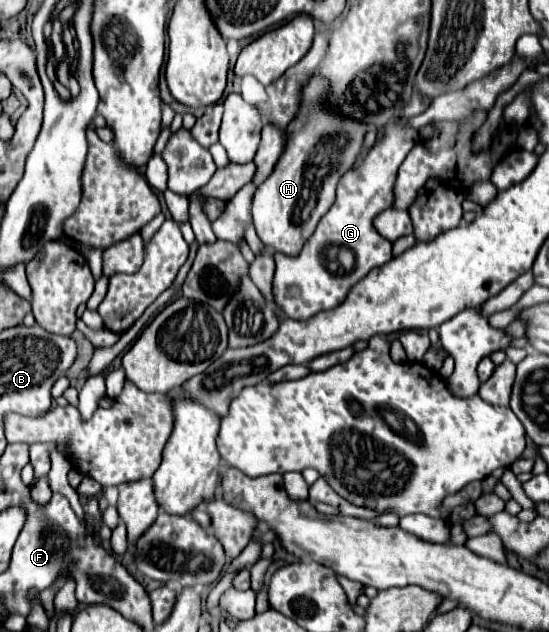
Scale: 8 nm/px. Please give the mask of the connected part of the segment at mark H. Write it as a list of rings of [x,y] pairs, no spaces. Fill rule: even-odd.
[[[314,77],[314,81],[304,87],[300,115],[288,125],[288,147],[252,201],[254,229],[262,243],[292,257],[302,251],[322,215],[332,207],[338,179],[356,163],[366,133],[364,125],[326,113],[320,105],[320,97],[326,89],[328,83],[322,77]]]

